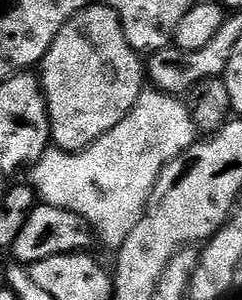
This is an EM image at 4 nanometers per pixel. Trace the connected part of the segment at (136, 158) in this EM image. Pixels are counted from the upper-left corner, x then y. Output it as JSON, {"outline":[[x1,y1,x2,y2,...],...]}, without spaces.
{"outline":[[144,90,138,102,97,142,90,144,80,152,66,152,54,146,48,147,45,154,36,162,29,173,29,183,35,189,35,195,40,201,49,206,57,206,61,210,69,210,83,219,91,228,94,239,99,240,105,247,117,250,129,238,133,226,141,222,141,214,149,202,149,194,153,194,153,186,173,158,196,143,197,129,189,114,186,103,182,99,166,96,158,90]]}

